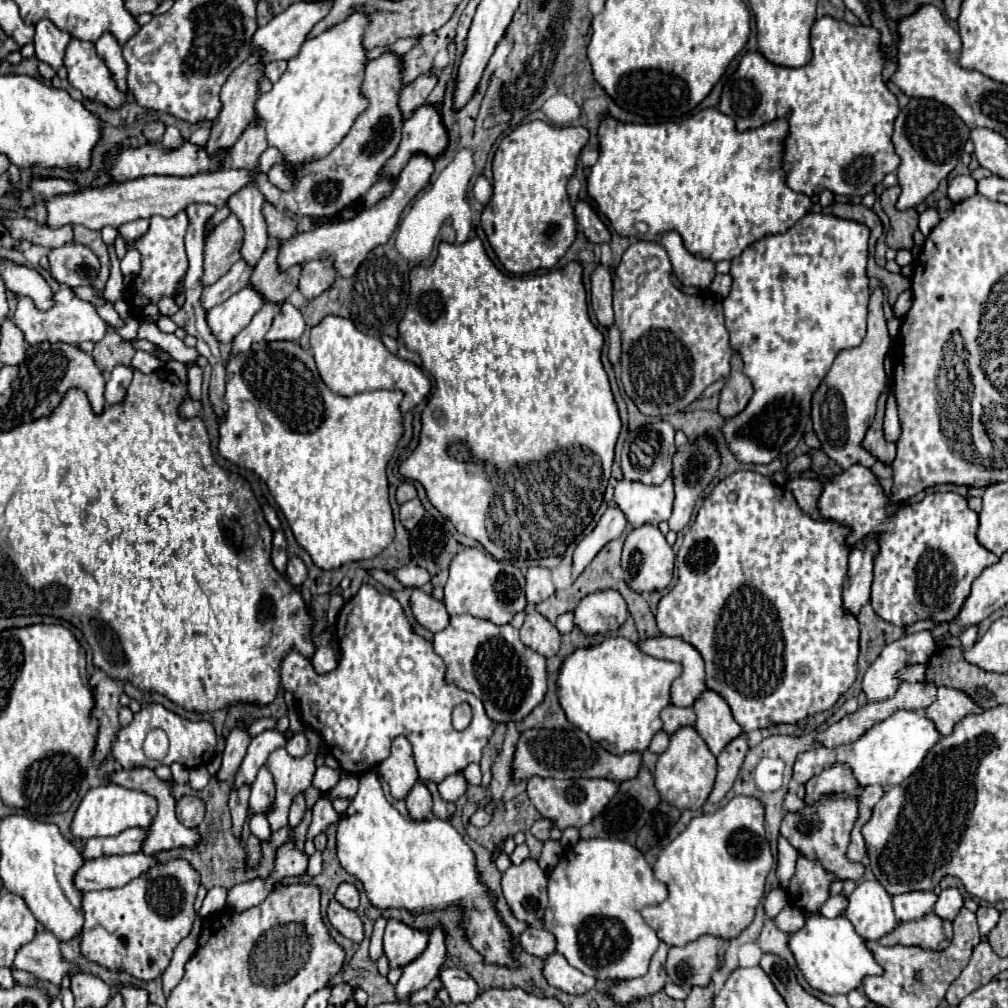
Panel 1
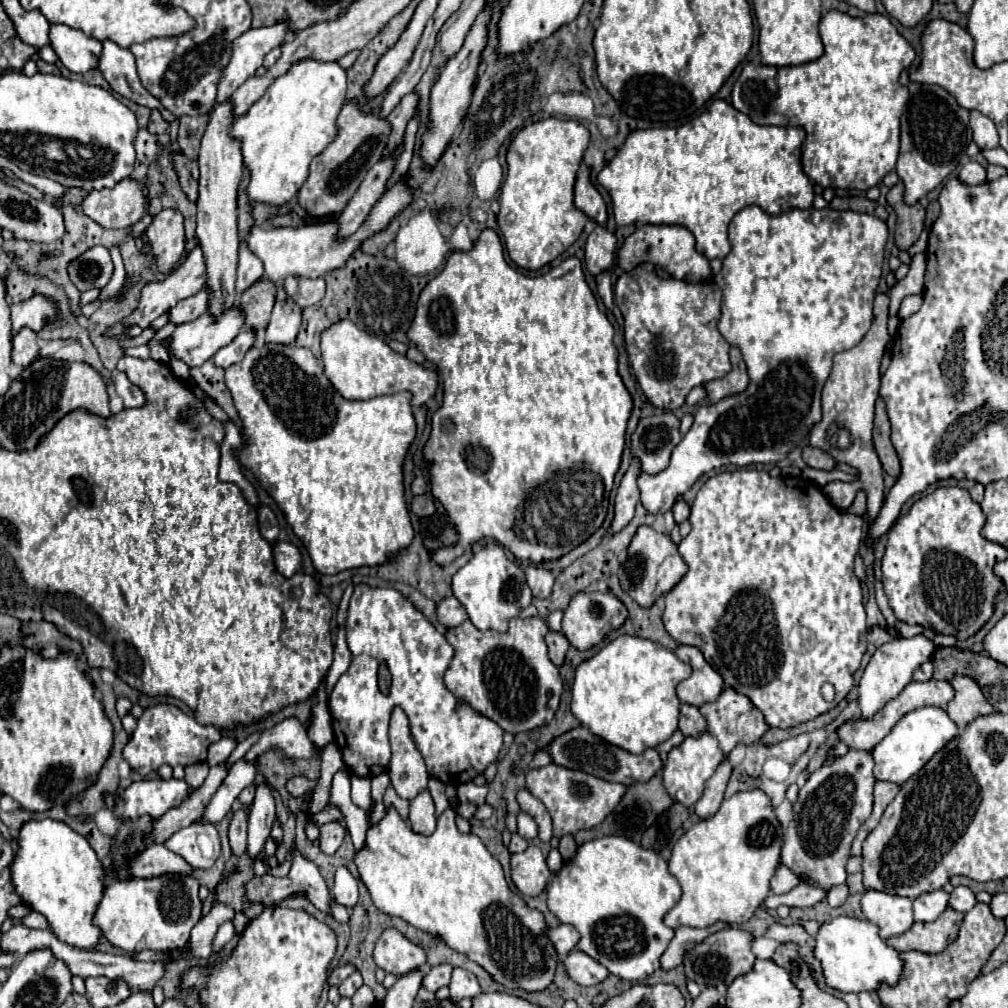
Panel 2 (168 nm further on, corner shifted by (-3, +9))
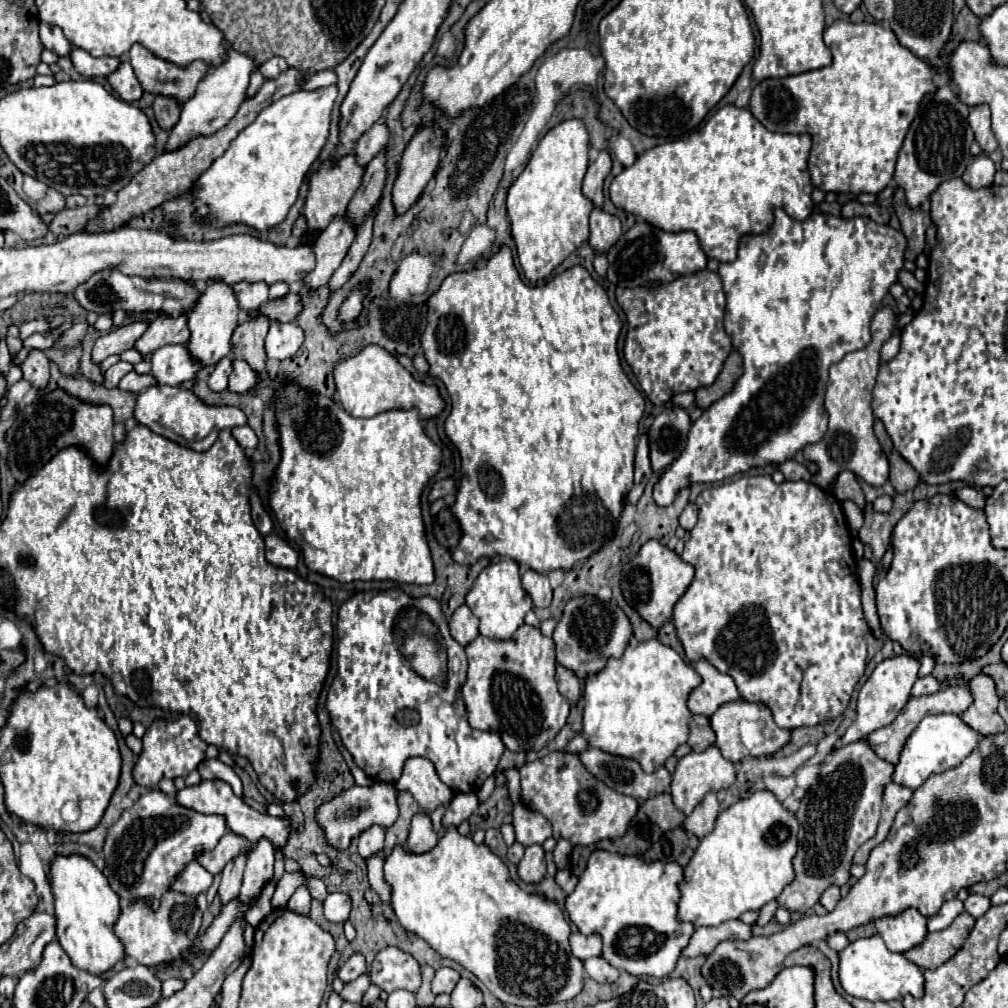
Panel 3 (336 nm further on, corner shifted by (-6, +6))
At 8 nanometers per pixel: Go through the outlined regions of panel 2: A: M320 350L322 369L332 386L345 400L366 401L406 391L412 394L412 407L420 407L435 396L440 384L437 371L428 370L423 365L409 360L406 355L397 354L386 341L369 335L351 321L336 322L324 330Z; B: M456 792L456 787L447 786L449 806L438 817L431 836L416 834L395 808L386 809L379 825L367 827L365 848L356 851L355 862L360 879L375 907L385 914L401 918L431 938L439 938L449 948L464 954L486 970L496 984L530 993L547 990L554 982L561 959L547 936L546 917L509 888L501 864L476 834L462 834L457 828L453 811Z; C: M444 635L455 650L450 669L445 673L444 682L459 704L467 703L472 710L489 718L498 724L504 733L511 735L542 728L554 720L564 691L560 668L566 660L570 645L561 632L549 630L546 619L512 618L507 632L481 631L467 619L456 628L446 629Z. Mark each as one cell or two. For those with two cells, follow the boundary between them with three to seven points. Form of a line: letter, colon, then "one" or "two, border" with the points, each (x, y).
A: one
B: one
C: two, border (549, 630), (543, 639), (547, 648), (548, 658), (559, 669)

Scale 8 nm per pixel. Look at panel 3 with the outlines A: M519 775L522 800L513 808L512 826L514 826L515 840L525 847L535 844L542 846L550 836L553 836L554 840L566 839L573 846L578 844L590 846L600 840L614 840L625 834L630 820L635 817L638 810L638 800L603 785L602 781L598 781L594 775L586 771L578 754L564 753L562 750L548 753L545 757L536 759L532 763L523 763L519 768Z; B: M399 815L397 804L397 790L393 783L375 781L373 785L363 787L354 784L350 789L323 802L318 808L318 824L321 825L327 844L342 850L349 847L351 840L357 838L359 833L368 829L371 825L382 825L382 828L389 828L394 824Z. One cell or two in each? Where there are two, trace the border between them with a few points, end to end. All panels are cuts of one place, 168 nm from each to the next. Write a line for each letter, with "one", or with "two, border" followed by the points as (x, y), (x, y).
A: two, border (520, 802), (533, 810), (537, 810), (551, 825), (553, 835)
B: one

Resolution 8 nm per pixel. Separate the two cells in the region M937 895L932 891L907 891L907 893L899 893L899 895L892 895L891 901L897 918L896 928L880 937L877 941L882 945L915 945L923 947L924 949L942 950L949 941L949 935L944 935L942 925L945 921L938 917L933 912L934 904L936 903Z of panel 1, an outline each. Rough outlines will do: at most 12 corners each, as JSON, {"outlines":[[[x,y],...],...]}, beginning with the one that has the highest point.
{"outlines":[[[932,891],[892,895],[897,921],[920,919],[933,912]],[[930,912],[902,921],[880,937],[882,945],[942,950],[945,921]]]}

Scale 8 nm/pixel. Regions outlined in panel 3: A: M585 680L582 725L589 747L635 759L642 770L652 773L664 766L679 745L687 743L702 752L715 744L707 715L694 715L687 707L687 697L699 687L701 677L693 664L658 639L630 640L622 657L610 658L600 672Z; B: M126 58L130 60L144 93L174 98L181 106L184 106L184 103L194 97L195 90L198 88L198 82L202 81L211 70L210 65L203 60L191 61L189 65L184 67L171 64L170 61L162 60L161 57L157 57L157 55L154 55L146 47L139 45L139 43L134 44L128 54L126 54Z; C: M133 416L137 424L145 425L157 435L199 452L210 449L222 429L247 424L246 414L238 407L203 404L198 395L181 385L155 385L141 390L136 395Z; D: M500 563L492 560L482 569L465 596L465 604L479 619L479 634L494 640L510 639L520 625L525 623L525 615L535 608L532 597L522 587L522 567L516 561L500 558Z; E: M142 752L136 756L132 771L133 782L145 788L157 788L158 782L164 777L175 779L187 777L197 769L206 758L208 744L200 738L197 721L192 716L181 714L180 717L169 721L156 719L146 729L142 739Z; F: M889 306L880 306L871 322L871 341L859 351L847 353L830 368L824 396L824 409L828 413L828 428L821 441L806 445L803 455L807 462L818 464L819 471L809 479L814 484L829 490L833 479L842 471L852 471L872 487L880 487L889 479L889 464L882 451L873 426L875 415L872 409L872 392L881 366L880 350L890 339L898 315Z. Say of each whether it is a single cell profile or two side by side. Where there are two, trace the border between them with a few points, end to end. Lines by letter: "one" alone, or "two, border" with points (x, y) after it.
A: two, border (692, 714), (688, 721), (689, 732), (687, 742)
B: one
C: one
D: one
E: one
F: one

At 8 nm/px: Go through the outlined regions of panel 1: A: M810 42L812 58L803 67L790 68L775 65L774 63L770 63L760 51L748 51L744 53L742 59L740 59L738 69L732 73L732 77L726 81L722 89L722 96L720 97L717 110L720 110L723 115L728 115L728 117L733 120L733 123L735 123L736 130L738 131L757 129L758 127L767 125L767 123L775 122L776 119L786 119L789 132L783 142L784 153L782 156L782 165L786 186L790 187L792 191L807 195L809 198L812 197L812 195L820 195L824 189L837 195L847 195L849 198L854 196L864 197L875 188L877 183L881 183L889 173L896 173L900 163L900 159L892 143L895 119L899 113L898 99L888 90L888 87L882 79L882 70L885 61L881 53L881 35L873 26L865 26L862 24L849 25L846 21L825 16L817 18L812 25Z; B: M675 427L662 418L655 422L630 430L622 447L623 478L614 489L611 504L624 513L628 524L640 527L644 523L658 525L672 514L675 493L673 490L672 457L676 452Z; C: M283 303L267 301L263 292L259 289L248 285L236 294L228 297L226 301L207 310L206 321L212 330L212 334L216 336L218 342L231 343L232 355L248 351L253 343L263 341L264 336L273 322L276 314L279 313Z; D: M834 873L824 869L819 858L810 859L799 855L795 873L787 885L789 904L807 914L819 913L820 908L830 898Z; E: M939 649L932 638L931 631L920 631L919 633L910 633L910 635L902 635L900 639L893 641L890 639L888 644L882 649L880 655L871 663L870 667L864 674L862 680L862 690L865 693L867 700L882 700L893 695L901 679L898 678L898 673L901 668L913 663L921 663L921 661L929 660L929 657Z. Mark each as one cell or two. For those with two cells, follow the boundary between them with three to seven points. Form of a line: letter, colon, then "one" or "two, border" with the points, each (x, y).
A: one
B: two, border (670, 476), (656, 485), (646, 485), (639, 480), (623, 478)
C: two, border (267, 301), (249, 322), (231, 342)
D: one
E: one

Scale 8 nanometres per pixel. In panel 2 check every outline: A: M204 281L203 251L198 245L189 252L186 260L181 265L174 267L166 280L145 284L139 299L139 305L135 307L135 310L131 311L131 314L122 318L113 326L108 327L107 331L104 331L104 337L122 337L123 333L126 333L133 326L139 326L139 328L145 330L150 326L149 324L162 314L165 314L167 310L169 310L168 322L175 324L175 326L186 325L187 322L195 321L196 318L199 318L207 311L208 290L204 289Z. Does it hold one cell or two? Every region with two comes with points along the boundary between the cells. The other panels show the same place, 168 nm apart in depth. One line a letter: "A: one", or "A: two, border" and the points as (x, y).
A: two, border (203, 289), (181, 299), (168, 309)

